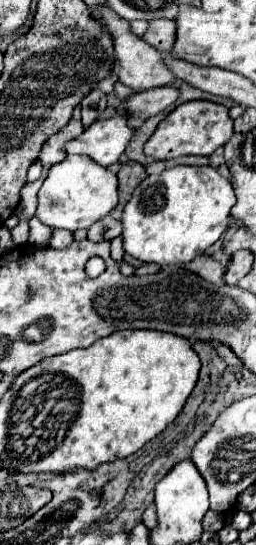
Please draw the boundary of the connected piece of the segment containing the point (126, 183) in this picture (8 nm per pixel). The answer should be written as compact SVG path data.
M127 161L127 163L121 167L121 171L117 173L117 177L119 177L119 205L113 209L111 217L117 219L117 221L121 221L121 213L123 213L123 209L125 209L129 197L131 197L133 191L139 187L139 183L147 177L147 171L145 171L145 167L143 167L141 163L137 163L137 161Z

